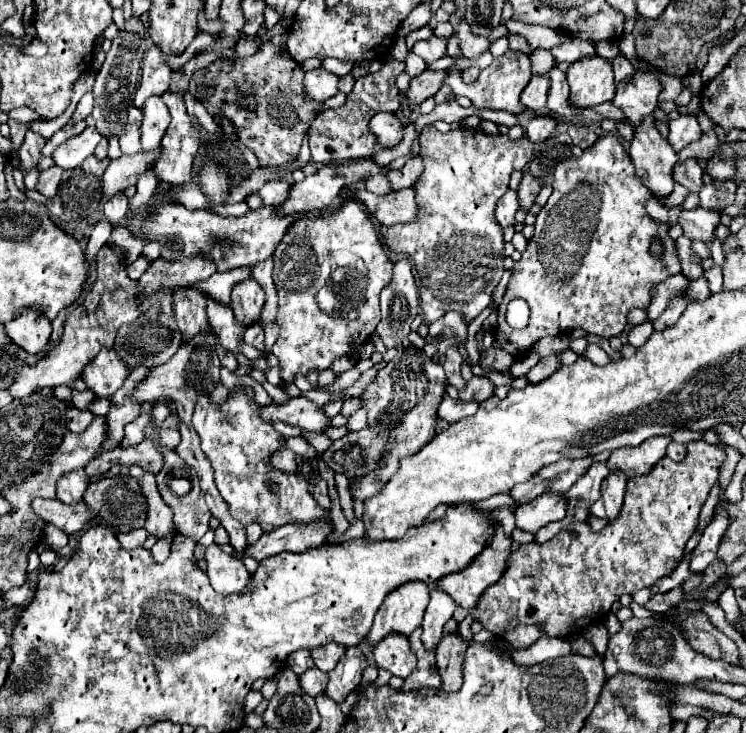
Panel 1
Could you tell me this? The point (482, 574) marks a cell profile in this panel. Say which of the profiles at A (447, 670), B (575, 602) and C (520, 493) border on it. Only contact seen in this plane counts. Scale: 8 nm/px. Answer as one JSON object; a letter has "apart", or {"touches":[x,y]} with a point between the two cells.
{"A":"apart","B":{"touches":[496,581]},"C":"apart"}

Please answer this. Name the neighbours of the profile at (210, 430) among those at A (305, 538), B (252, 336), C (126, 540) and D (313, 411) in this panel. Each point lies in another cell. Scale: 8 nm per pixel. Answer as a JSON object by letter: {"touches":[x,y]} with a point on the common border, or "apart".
{"A":{"touches":[296,522]},"B":"apart","C":"apart","D":{"touches":[262,419]}}

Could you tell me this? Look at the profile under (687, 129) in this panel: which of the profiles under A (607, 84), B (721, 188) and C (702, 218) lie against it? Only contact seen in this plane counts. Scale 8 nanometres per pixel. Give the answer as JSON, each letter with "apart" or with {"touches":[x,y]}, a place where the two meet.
{"A":"apart","B":"apart","C":"apart"}

